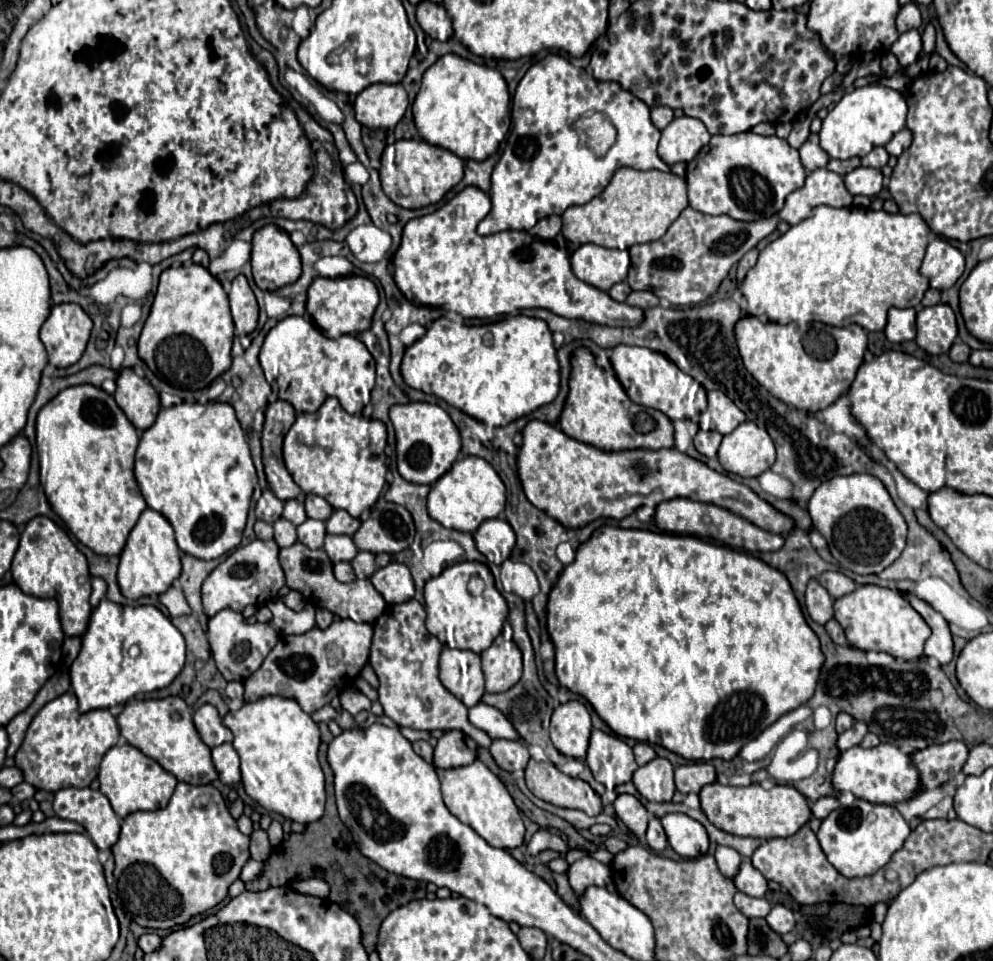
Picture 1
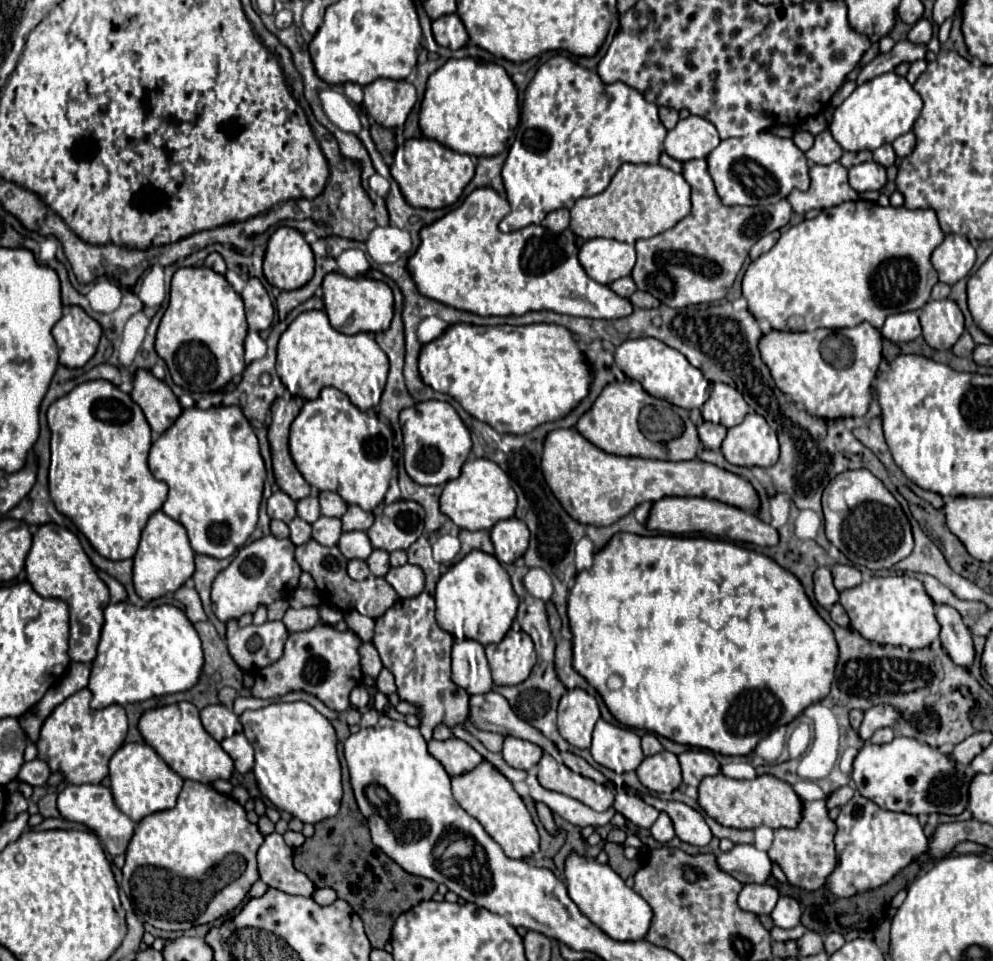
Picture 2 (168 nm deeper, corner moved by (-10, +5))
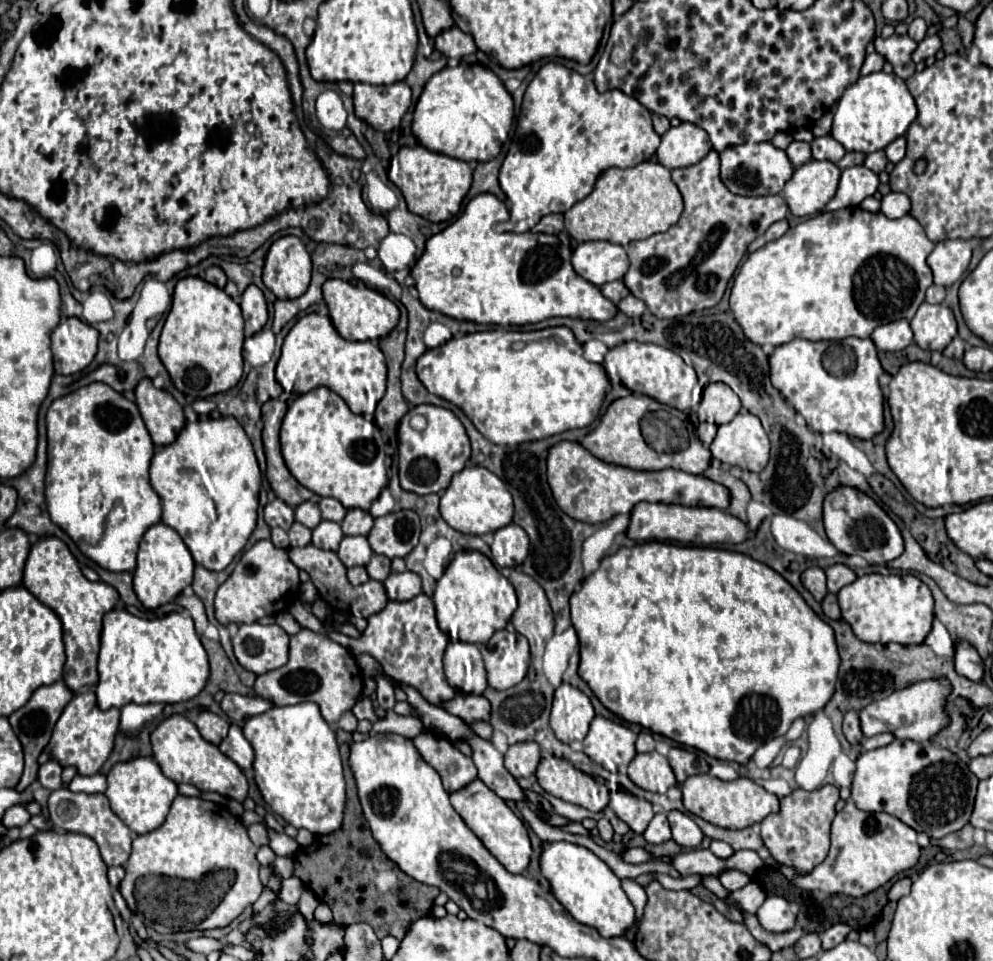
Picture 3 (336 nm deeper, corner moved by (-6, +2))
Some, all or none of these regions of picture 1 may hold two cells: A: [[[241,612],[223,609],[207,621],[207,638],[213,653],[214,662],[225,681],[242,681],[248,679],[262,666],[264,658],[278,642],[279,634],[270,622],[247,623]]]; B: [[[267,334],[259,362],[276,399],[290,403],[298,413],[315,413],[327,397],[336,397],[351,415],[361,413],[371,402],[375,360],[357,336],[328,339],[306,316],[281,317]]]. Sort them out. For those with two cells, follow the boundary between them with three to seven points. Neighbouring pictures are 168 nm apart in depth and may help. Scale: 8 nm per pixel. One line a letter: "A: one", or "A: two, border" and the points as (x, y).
A: one
B: one

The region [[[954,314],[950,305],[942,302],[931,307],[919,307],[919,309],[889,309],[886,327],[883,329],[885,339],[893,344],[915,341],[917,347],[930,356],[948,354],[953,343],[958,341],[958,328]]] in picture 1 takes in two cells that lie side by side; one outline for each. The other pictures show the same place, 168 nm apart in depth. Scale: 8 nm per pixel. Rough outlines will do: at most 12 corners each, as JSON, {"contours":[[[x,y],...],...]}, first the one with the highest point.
{"contours":[[[950,305],[916,312],[915,343],[930,356],[958,341]],[[915,308],[888,310],[888,343],[915,340]]]}

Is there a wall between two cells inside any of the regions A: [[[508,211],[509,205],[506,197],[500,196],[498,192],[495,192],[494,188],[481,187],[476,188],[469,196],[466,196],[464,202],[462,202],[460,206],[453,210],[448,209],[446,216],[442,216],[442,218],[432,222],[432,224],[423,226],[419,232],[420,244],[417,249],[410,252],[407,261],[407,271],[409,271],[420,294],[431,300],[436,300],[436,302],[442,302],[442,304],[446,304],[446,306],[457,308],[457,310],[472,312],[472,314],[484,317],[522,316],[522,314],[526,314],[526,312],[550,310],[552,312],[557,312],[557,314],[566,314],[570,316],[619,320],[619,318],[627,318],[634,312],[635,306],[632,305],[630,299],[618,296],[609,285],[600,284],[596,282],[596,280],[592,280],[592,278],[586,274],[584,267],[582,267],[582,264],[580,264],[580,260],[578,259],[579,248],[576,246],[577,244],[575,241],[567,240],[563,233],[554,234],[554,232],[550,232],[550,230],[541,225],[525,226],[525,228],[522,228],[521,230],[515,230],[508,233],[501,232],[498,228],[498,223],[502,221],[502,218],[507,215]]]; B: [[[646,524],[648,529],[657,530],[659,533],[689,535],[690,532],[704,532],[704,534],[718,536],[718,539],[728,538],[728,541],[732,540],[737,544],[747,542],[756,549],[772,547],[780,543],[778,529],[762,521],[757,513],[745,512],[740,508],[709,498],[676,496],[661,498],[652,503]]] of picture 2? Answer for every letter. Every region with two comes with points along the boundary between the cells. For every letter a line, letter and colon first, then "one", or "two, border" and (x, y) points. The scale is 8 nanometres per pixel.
A: one
B: one

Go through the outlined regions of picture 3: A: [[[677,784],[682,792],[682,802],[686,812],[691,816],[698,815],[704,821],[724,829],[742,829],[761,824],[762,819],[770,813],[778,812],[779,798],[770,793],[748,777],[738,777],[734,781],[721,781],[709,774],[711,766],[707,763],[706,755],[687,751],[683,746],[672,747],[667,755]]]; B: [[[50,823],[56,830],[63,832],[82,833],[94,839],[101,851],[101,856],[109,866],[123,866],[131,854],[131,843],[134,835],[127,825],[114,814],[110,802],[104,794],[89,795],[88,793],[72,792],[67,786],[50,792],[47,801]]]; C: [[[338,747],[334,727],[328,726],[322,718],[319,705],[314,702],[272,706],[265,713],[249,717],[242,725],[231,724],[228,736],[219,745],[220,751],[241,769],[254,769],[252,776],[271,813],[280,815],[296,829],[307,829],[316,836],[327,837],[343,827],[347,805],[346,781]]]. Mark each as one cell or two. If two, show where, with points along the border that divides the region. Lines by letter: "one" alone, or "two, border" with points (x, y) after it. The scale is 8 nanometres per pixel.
A: two, border (708, 774), (691, 774), (679, 784)
B: one
C: two, border (242, 725), (242, 733), (253, 749), (253, 767)

